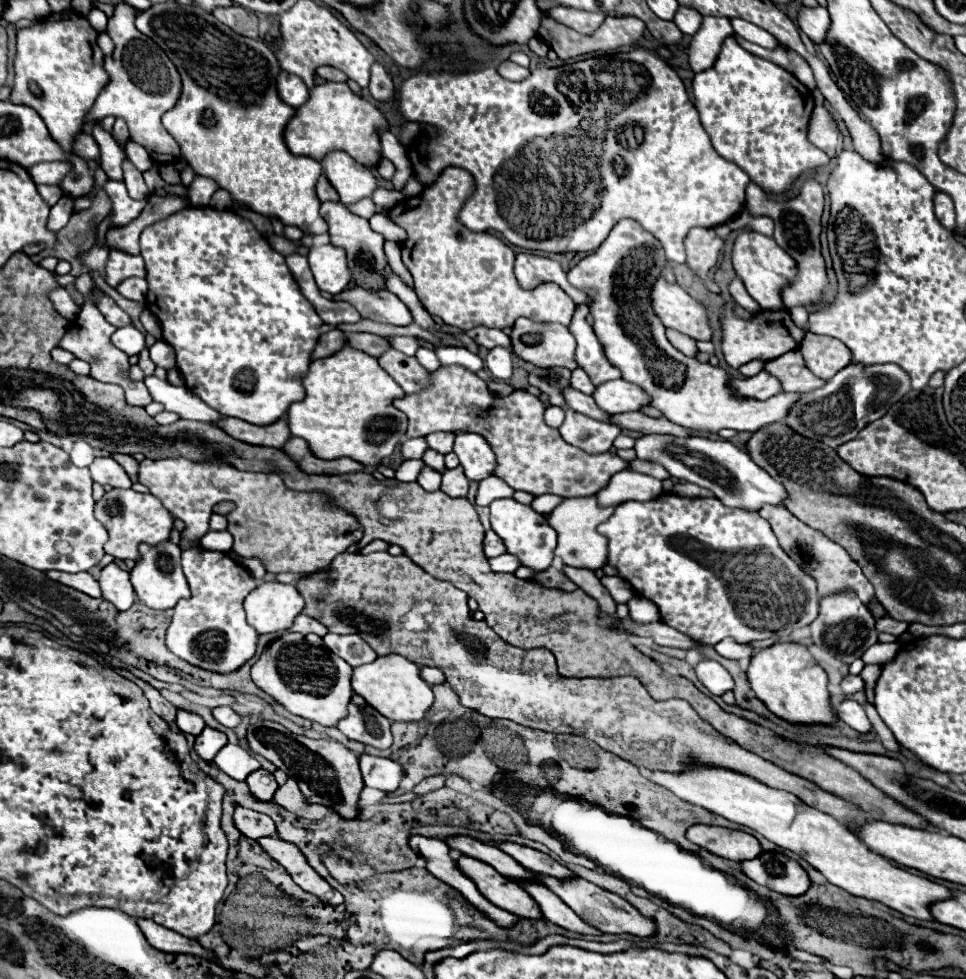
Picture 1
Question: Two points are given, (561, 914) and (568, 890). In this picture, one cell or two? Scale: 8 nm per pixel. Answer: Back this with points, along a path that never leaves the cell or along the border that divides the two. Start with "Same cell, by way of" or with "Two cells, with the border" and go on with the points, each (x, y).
Two cells, with the border (539, 881), (552, 890), (556, 896), (559, 896), (582, 920), (585, 920), (603, 933)

